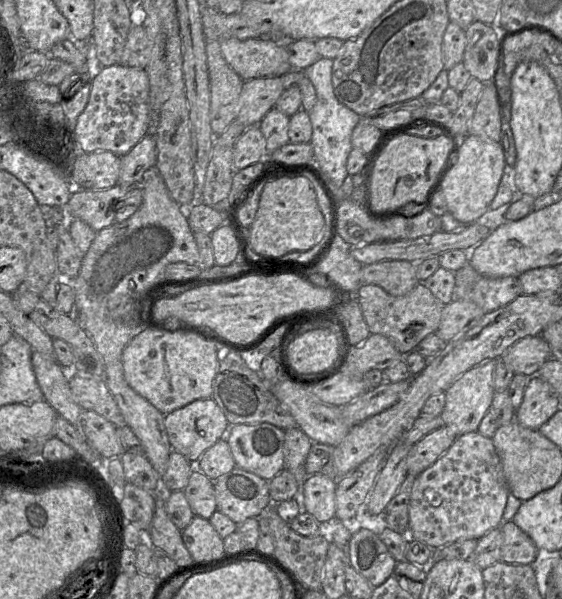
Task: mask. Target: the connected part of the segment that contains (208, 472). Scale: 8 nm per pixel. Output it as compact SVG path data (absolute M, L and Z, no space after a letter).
M222 439L207 449L197 463L193 464L212 481L229 473L236 466L228 442Z

